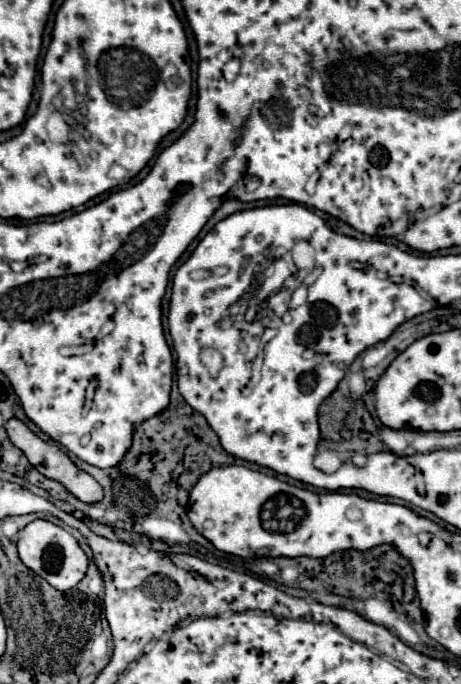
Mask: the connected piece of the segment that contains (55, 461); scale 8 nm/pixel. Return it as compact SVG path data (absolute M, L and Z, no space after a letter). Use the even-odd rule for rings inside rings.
M11 418L5 422L5 430L9 434L9 440L27 456L27 460L31 462L33 468L37 468L43 476L51 478L51 480L57 480L61 482L73 496L77 496L81 502L87 502L87 504L95 504L99 500L103 500L103 488L101 484L89 476L87 472L83 470L77 470L77 466L71 462L71 458L57 446L57 444L49 444L49 442L43 442L39 436L35 436L21 420L17 418Z

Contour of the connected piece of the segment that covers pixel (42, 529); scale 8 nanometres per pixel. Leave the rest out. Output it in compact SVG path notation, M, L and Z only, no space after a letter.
M33 520L31 524L27 524L19 532L17 550L19 550L21 562L27 568L31 568L37 576L41 576L53 588L57 588L61 592L73 588L85 576L85 570L87 570L87 564L89 564L85 552L77 544L77 540L67 530L63 530L61 526L55 526L49 520Z

